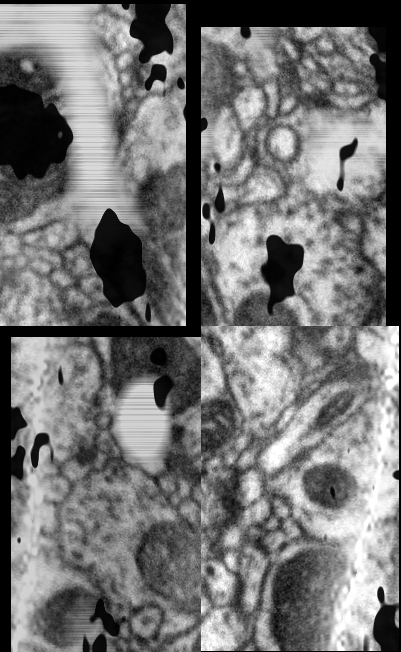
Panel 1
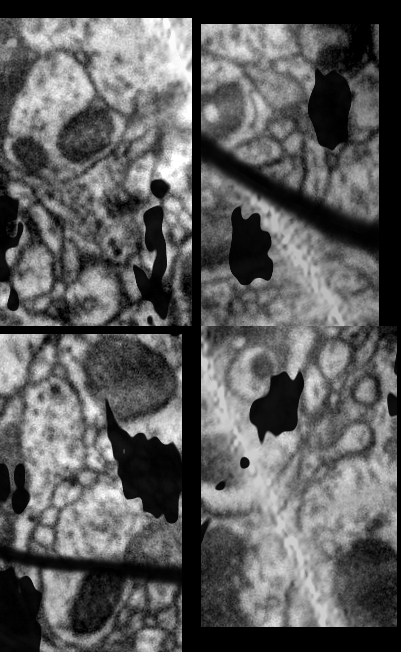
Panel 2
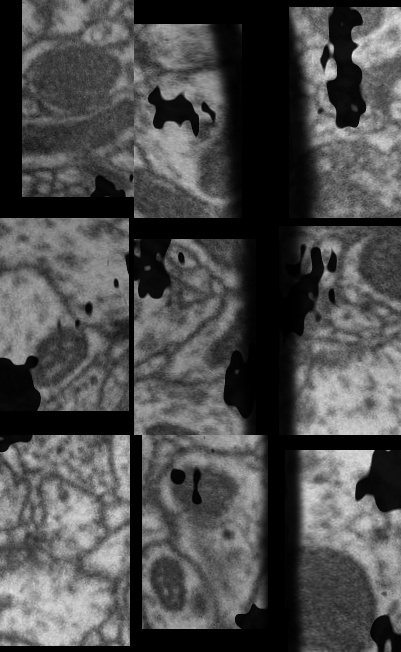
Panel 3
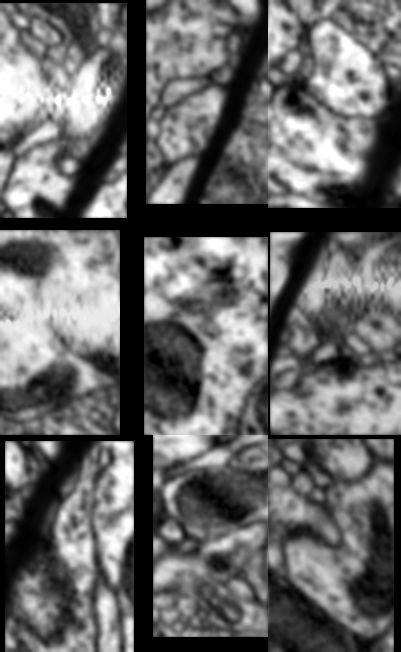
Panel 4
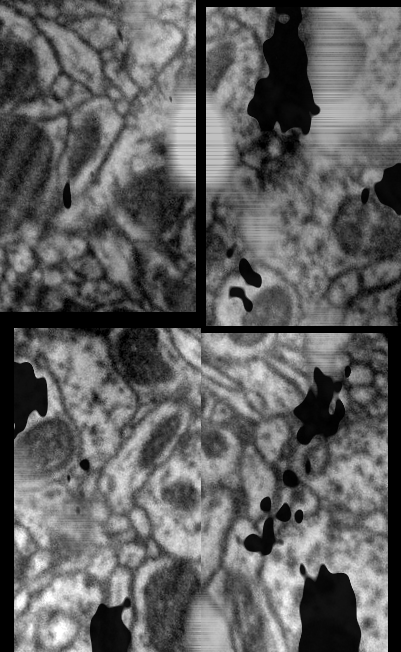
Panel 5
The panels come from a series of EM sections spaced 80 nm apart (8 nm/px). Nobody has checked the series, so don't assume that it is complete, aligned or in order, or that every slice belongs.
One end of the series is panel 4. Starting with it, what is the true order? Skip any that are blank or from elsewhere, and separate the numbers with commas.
4, 3, 2, 1, 5

